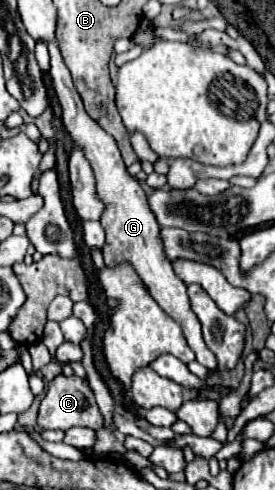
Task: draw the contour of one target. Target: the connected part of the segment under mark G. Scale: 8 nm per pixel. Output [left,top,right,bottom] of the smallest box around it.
[47,41,217,371]

